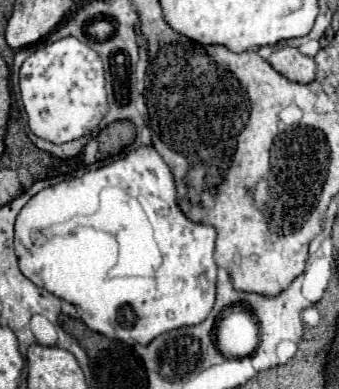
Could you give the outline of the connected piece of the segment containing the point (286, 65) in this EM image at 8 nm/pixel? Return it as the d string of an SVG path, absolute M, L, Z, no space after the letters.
M295 47L275 49L267 61L275 71L283 73L291 81L309 83L315 79L315 59L303 55Z

